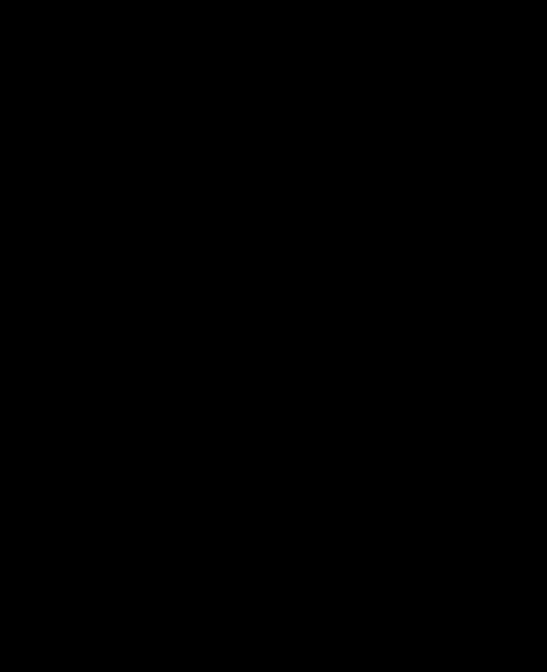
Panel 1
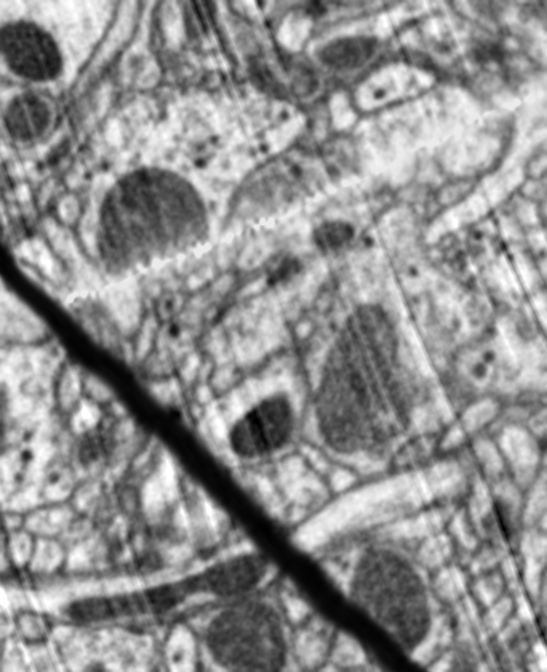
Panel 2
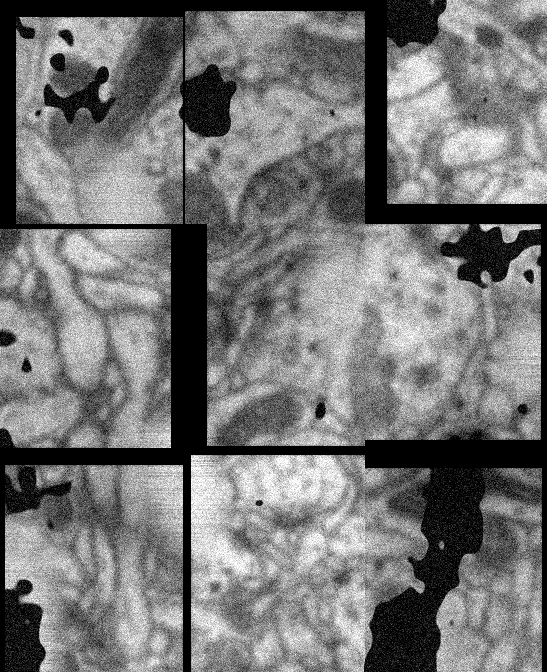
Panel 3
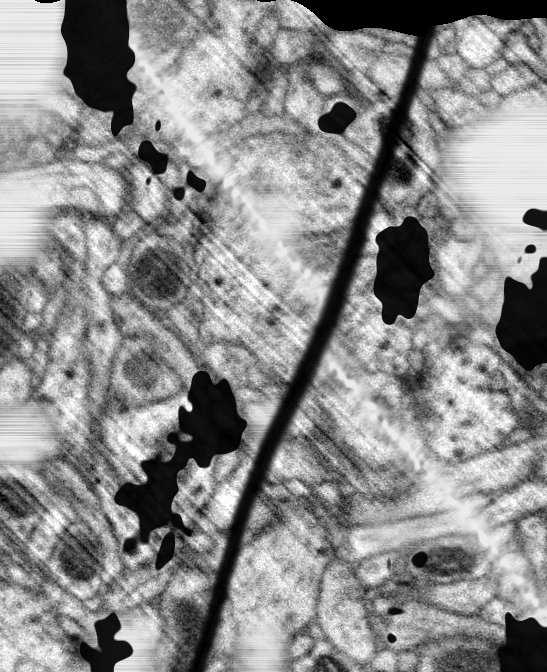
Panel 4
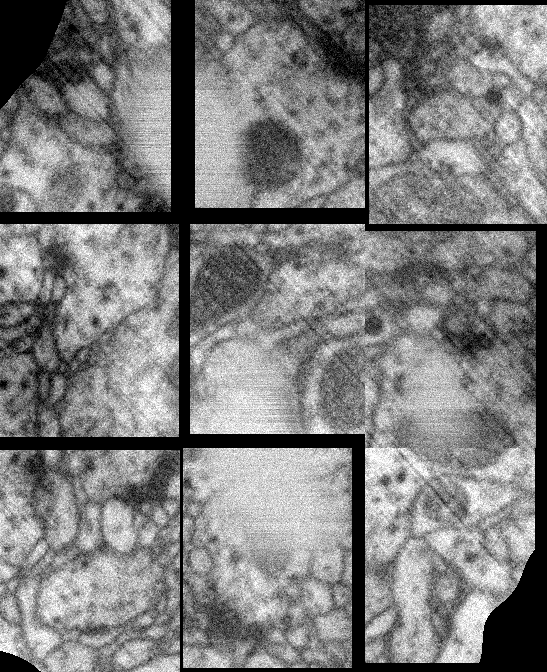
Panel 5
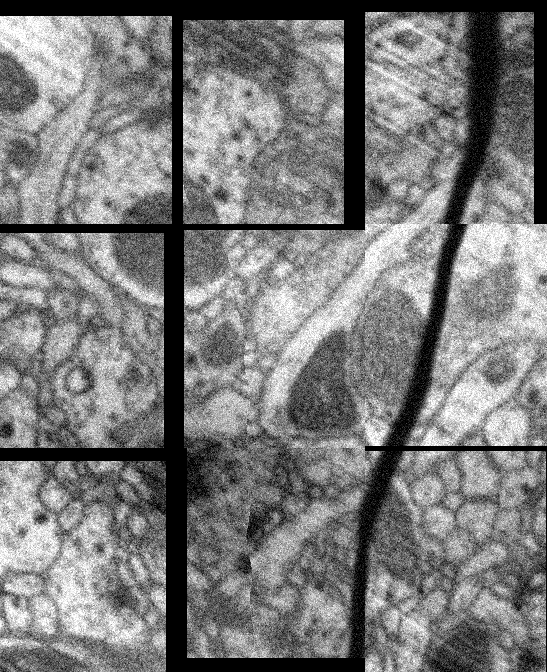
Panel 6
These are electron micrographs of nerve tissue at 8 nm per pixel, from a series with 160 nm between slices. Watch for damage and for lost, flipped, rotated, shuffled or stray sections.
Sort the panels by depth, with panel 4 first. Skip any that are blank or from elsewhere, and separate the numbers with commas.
4, 3, 2, 6, 5

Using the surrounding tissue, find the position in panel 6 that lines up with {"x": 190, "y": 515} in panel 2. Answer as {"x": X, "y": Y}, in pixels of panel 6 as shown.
{"x": 206, "y": 560}

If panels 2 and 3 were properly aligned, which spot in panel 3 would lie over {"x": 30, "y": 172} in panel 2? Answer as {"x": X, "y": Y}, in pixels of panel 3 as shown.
{"x": 69, "y": 172}

